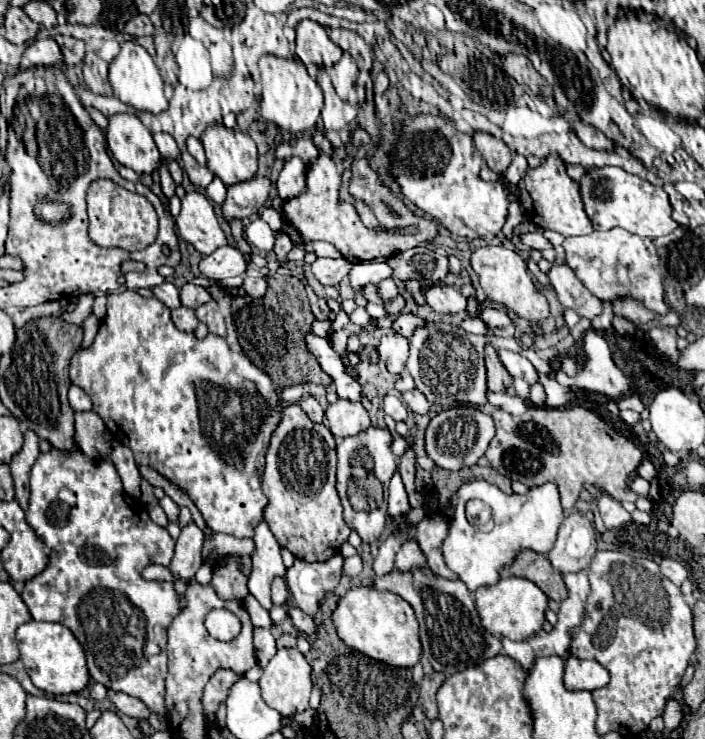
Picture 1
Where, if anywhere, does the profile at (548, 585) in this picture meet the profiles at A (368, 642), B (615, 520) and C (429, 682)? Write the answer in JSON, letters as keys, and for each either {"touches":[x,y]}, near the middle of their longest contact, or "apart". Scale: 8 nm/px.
{"A":"apart","B":"apart","C":"apart"}

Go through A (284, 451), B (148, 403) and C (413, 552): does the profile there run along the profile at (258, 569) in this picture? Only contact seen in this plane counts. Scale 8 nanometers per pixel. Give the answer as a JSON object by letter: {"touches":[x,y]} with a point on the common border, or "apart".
{"A":{"touches":[272,533]},"B":{"touches":[255,528]},"C":"apart"}

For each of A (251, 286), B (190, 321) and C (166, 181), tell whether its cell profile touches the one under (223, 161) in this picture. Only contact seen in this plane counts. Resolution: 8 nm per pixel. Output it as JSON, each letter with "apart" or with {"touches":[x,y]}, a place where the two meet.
{"A":"apart","B":"apart","C":"apart"}

